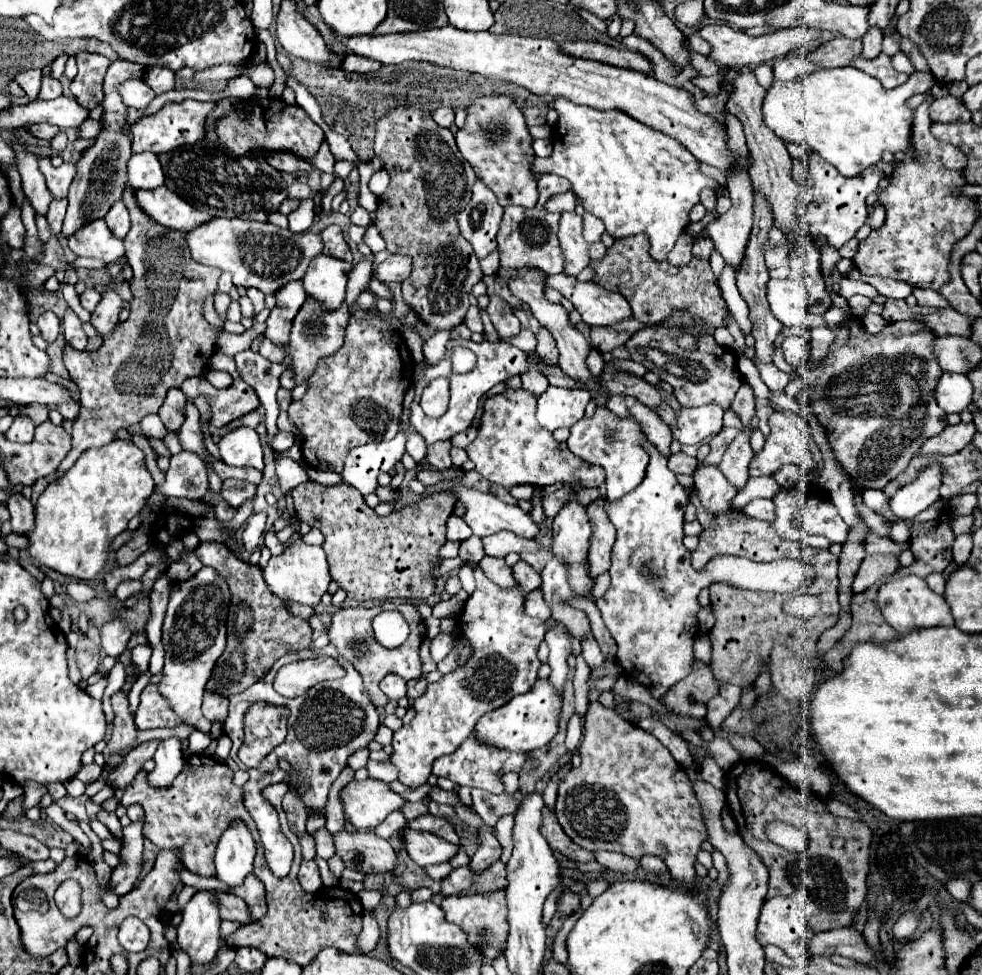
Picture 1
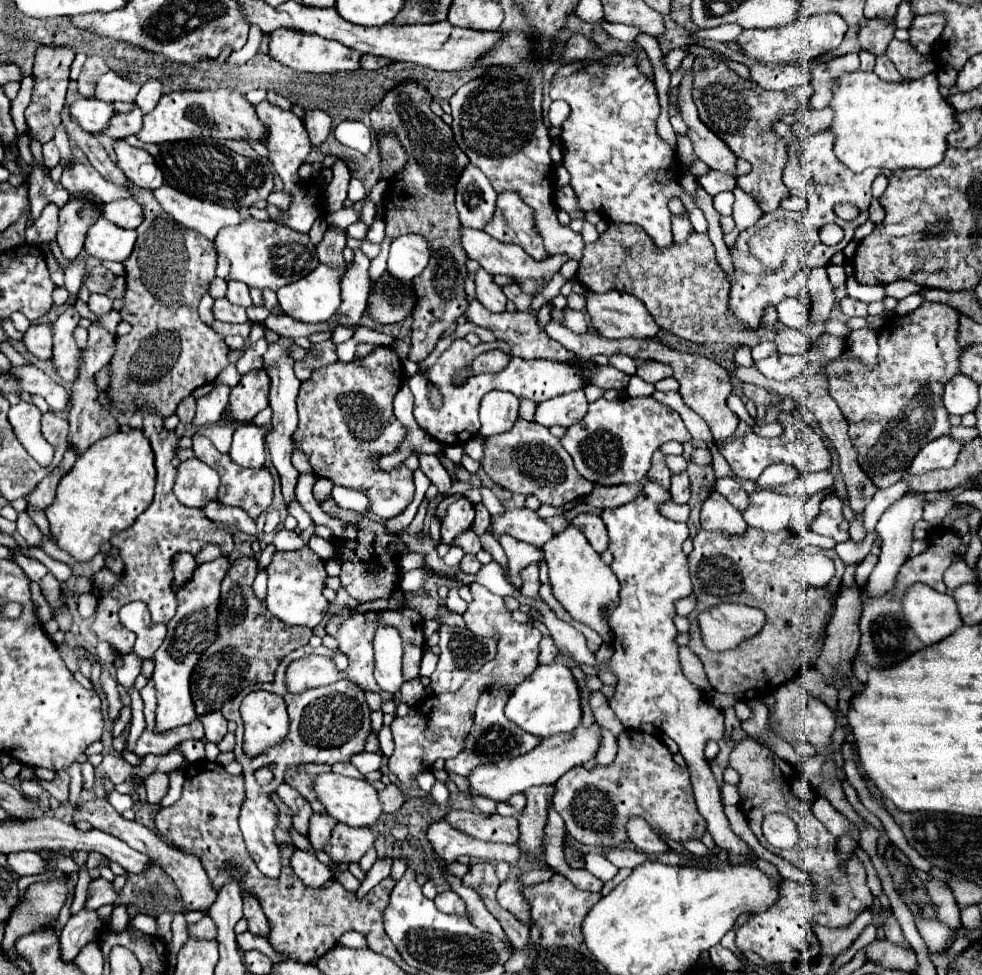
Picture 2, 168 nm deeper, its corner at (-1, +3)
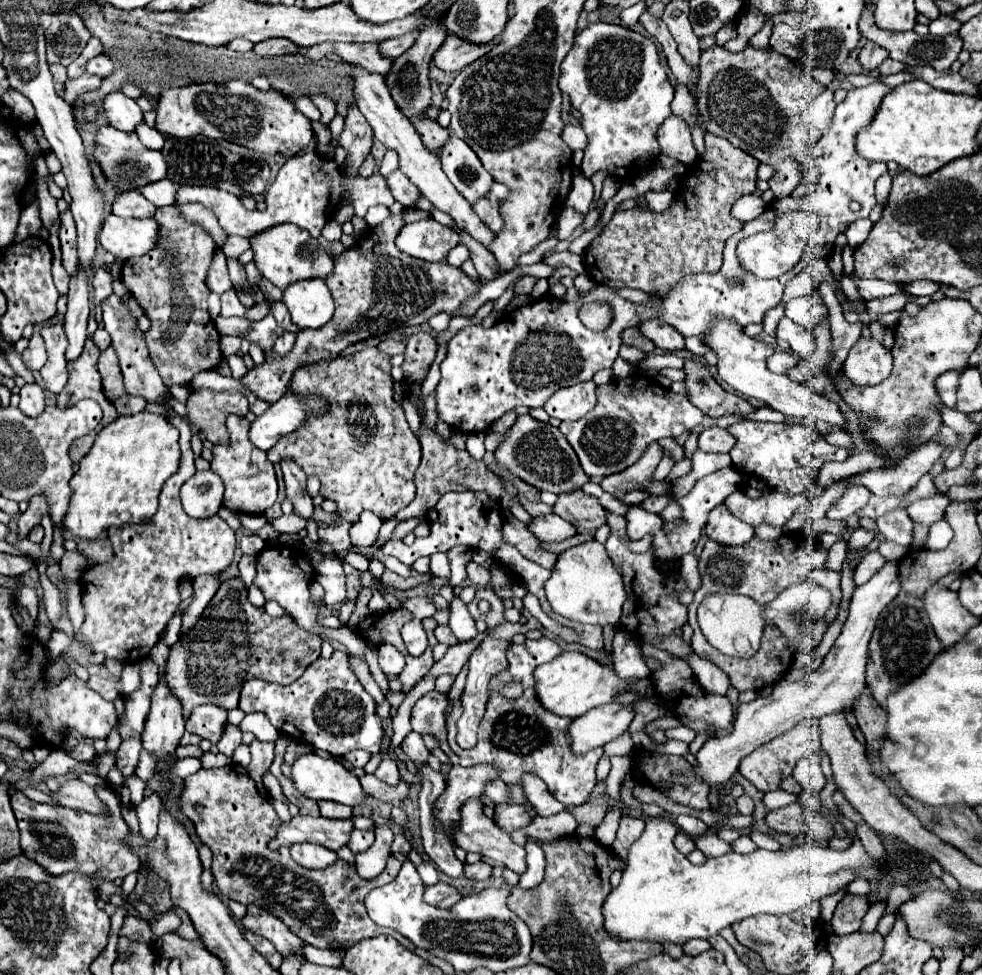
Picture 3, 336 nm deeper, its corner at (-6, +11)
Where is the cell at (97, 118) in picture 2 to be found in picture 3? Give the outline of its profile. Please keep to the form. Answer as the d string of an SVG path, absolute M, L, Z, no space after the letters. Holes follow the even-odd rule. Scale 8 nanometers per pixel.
M112 92L104 98L102 114L110 126L124 130L124 132L132 132L136 124L144 120L140 106L132 98L124 96L122 92Z

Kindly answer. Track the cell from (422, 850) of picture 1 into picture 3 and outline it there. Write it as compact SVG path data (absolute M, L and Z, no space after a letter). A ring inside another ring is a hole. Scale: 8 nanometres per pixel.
M480 798L468 800L468 802L460 808L460 822L458 822L456 830L454 830L452 842L454 842L454 846L464 848L466 852L478 852L478 854L482 854L482 856L486 856L486 858L490 858L490 860L494 860L496 864L506 866L506 868L510 868L510 870L514 870L514 872L518 872L518 874L522 874L524 868L526 868L526 860L524 860L526 852L524 852L524 848L518 846L518 844L514 844L510 834L502 832L500 828L496 828L496 826L492 824L492 820L484 814L484 806L482 806Z

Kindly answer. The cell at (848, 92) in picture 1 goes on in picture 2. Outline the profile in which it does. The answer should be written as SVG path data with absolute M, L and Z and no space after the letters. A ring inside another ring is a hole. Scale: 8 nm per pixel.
M857 70L837 80L831 108L835 112L835 118L831 124L831 130L837 136L835 154L853 172L863 172L869 166L889 168L889 170L933 168L945 158L947 136L959 130L959 122L955 120L957 110L941 96L935 74L923 76L919 80L903 82L903 84L893 84L893 82L883 82L875 72Z

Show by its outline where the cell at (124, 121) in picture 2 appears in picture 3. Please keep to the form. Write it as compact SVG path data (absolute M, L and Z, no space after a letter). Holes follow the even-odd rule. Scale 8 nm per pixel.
M146 122L138 124L138 128L135 129L135 132L140 138L140 141L145 146L148 146L148 148L152 148L152 150L160 150L160 148L164 146L164 136L162 136L158 130L150 128Z

